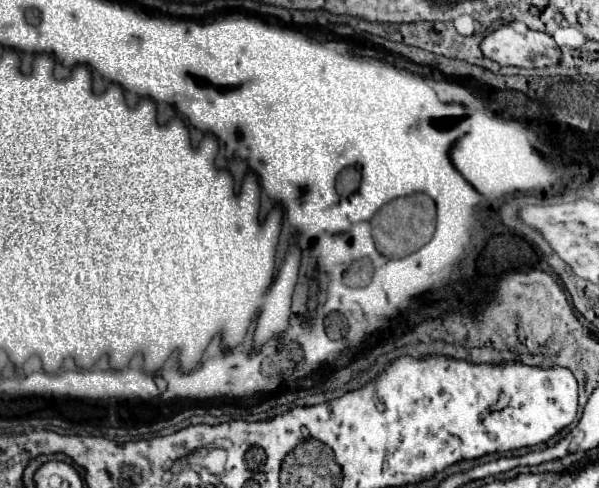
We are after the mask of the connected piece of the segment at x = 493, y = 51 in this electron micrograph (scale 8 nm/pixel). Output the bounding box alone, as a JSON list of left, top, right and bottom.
[481,23,559,67]

